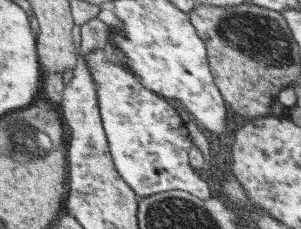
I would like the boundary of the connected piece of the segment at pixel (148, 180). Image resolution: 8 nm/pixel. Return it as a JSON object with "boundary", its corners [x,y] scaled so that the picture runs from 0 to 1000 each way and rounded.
{"boundary":[[[349,218],[296,236],[296,301],[326,367],[326,441],[389,747],[465,860],[615,834],[668,873],[701,865],[694,803],[635,725],[645,642],[601,498],[535,415],[495,393],[435,306],[355,262]]]}

